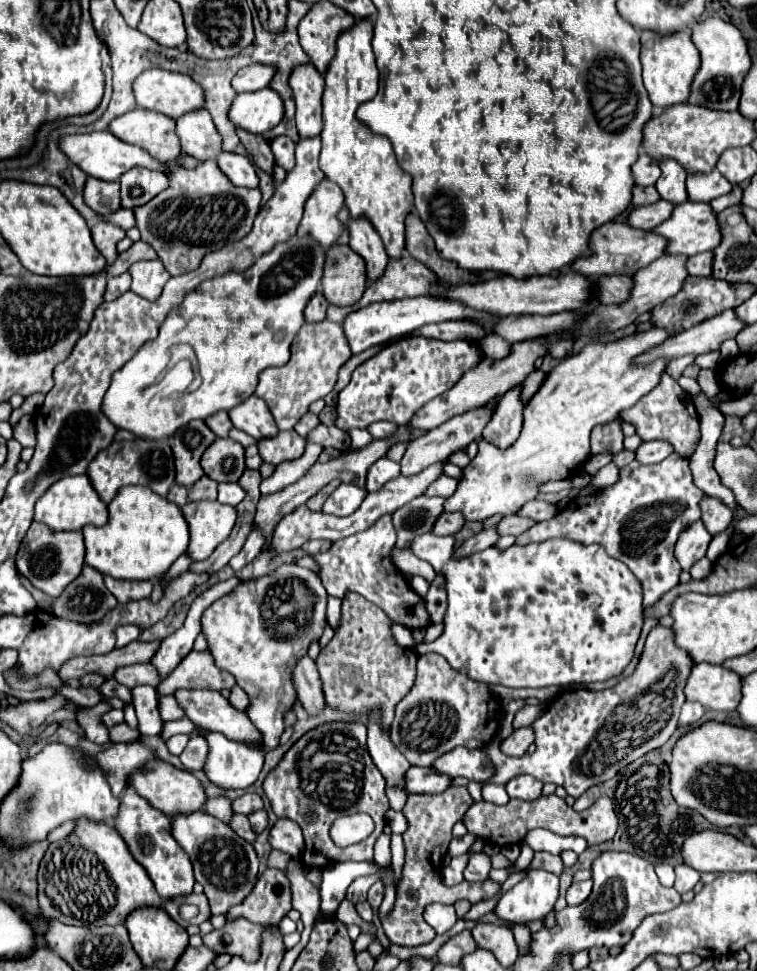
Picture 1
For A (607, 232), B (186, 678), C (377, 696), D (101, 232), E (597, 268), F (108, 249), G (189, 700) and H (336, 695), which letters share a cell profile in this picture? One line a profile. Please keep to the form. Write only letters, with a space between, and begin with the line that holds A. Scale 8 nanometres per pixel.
A E
B
C H
D F
G

